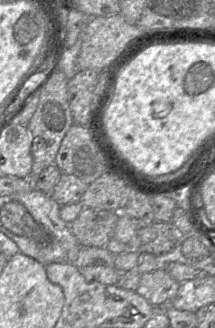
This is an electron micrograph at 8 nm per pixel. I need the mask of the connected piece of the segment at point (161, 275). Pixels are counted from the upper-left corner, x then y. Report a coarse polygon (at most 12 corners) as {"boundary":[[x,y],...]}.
{"boundary":[[166,270],[141,274],[136,292],[165,307],[180,283]]}

